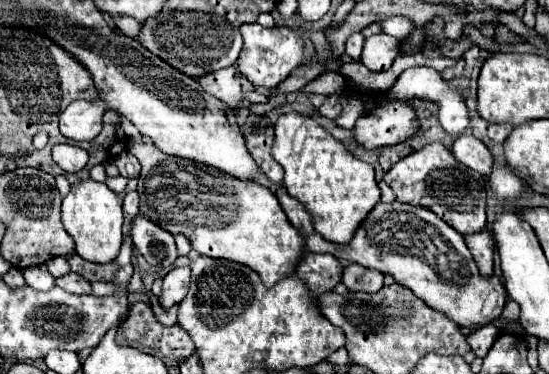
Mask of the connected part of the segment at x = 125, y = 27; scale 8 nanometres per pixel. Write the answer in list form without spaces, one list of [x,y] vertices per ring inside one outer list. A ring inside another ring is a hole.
[[[115,17],[115,25],[117,25],[117,29],[123,33],[123,35],[127,35],[127,37],[133,37],[133,39],[137,39],[139,37],[139,33],[141,33],[141,25],[139,25],[139,21],[135,21],[133,17]]]

